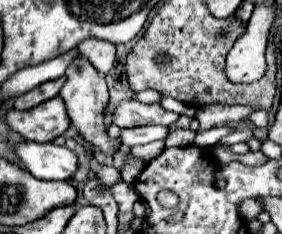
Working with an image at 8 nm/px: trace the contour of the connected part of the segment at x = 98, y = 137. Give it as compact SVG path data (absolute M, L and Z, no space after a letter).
M78 55L78 59L74 59L74 63L66 69L66 75L64 75L64 87L60 91L60 97L64 99L66 103L66 109L68 109L68 117L72 119L72 125L80 131L80 135L92 143L94 147L98 147L102 153L106 155L112 155L116 145L120 145L120 139L110 139L108 133L106 133L106 127L104 127L104 109L108 105L108 87L106 87L106 81L104 81L104 75L98 73L94 69L94 65Z

